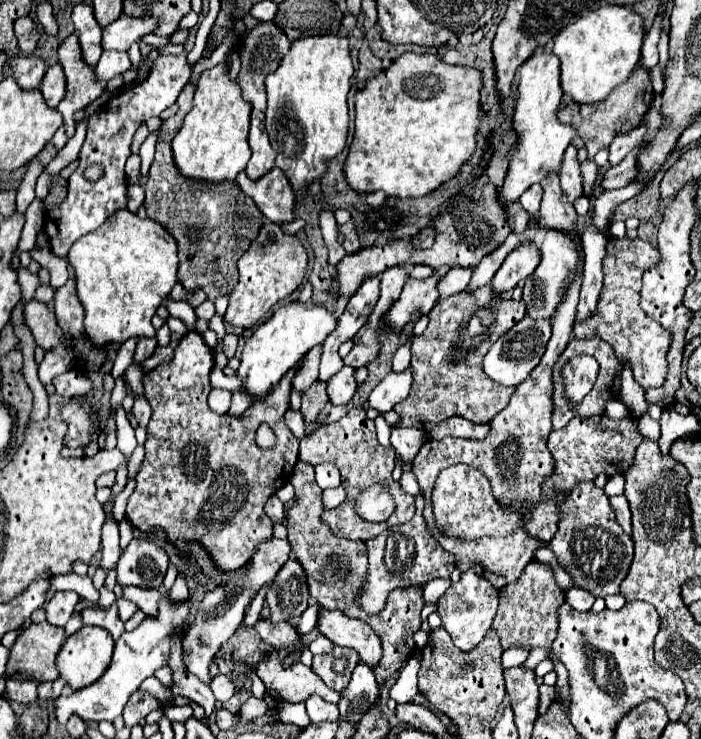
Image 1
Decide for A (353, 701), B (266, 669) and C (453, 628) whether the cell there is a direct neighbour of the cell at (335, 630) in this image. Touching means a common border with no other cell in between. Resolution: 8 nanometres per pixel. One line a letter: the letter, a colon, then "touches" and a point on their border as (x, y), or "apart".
A: touches (365, 663)
B: apart
C: apart

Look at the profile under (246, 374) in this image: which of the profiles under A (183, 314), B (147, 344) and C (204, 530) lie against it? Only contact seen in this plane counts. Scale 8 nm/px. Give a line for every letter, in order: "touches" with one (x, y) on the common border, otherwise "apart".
A: apart
B: apart
C: touches (275, 385)

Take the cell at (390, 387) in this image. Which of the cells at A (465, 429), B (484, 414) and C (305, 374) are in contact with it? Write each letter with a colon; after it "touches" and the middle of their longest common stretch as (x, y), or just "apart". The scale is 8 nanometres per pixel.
A: apart
B: touches (409, 389)
C: apart

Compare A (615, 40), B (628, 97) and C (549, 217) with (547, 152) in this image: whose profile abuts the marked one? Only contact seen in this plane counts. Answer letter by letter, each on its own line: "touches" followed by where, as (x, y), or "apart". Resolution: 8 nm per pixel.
A: touches (559, 72)
B: touches (566, 123)
C: touches (547, 173)

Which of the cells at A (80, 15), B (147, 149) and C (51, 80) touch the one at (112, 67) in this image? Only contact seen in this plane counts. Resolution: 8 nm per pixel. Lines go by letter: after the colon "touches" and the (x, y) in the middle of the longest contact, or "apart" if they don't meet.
A: touches (98, 58)
B: apart
C: apart

